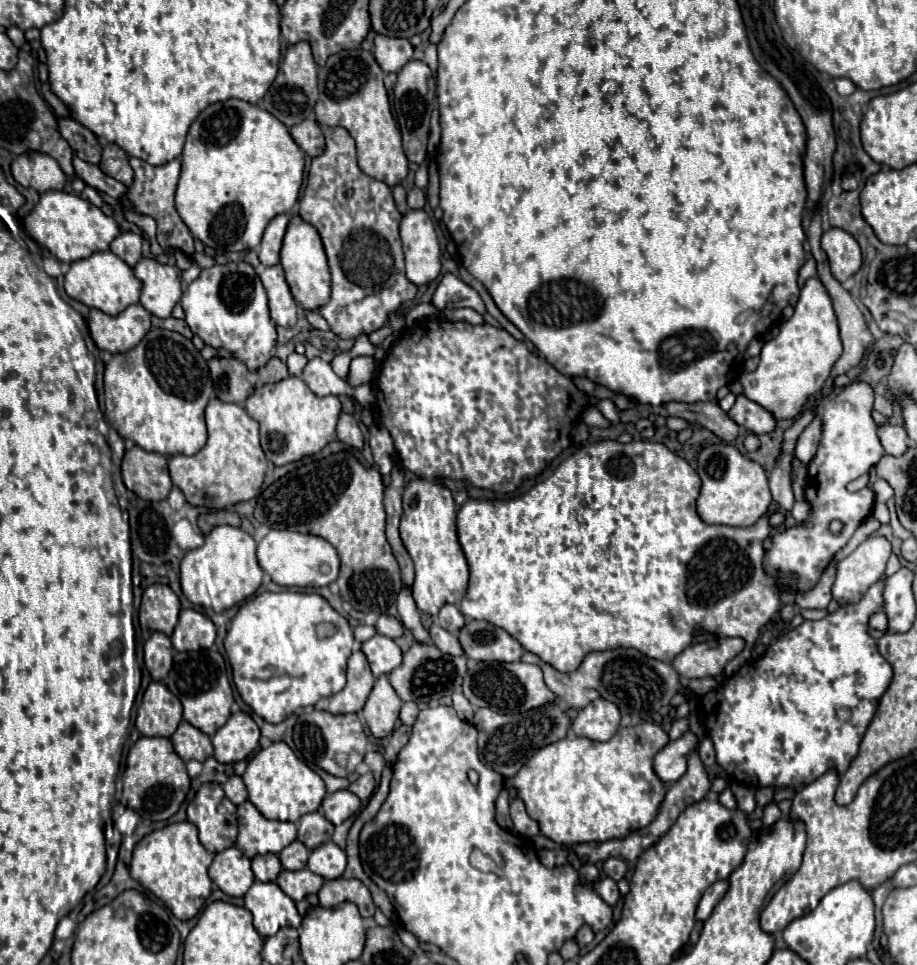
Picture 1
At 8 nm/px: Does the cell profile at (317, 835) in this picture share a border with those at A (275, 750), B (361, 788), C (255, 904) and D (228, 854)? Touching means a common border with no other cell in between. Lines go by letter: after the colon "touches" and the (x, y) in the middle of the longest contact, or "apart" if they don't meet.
A: touches (305, 813)
B: apart
C: apart
D: apart

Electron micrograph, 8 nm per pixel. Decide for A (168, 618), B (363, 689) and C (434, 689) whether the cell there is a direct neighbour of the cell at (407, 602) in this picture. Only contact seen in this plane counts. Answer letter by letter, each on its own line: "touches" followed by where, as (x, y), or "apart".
A: apart
B: apart
C: touches (423, 642)

